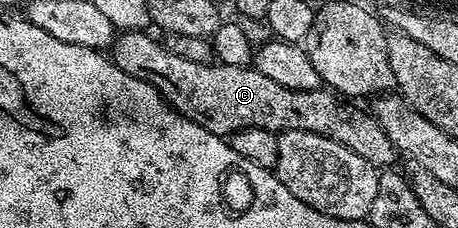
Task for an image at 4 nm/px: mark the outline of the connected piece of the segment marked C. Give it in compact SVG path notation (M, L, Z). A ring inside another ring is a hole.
M127 30L118 33L111 47L113 63L127 76L135 76L151 88L155 88L184 118L199 124L207 132L228 136L250 126L280 132L282 130L306 130L325 134L331 140L351 148L363 160L378 168L389 168L399 158L396 148L387 140L387 132L368 109L356 101L346 101L328 88L319 90L292 90L275 84L252 65L195 64L195 60L183 60L155 39L149 32Z

